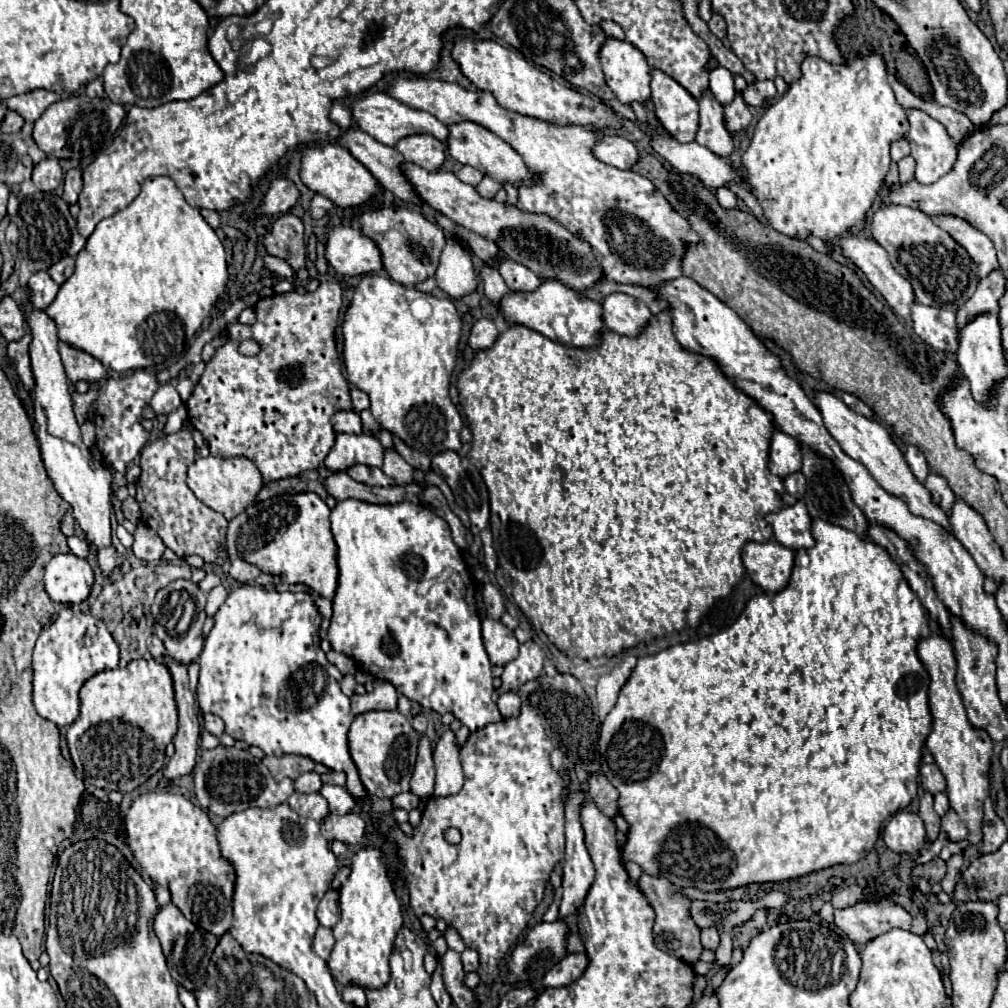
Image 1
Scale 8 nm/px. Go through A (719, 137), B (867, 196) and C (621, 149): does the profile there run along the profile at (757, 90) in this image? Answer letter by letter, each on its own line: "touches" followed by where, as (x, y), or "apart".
A: apart
B: touches (771, 102)
C: apart

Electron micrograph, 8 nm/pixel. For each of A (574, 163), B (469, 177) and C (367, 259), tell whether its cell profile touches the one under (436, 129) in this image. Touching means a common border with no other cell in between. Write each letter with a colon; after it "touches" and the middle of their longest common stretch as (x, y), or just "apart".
A: touches (415, 109)
B: apart
C: apart

